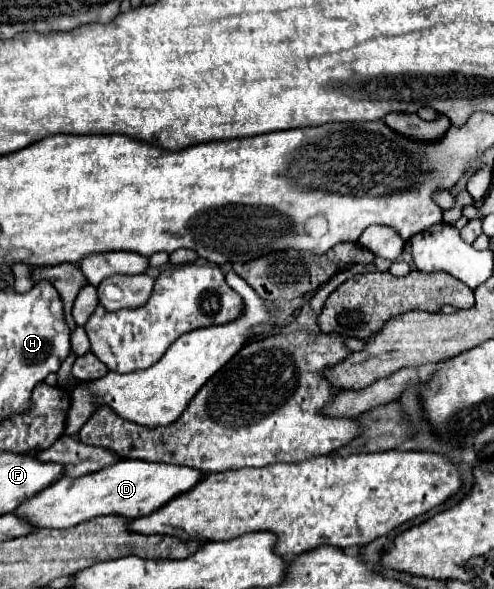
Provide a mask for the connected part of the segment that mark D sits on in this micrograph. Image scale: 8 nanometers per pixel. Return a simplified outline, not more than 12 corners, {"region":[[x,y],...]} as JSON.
{"region":[[146,460],[58,478],[16,512],[34,528],[134,520],[202,472]]}

